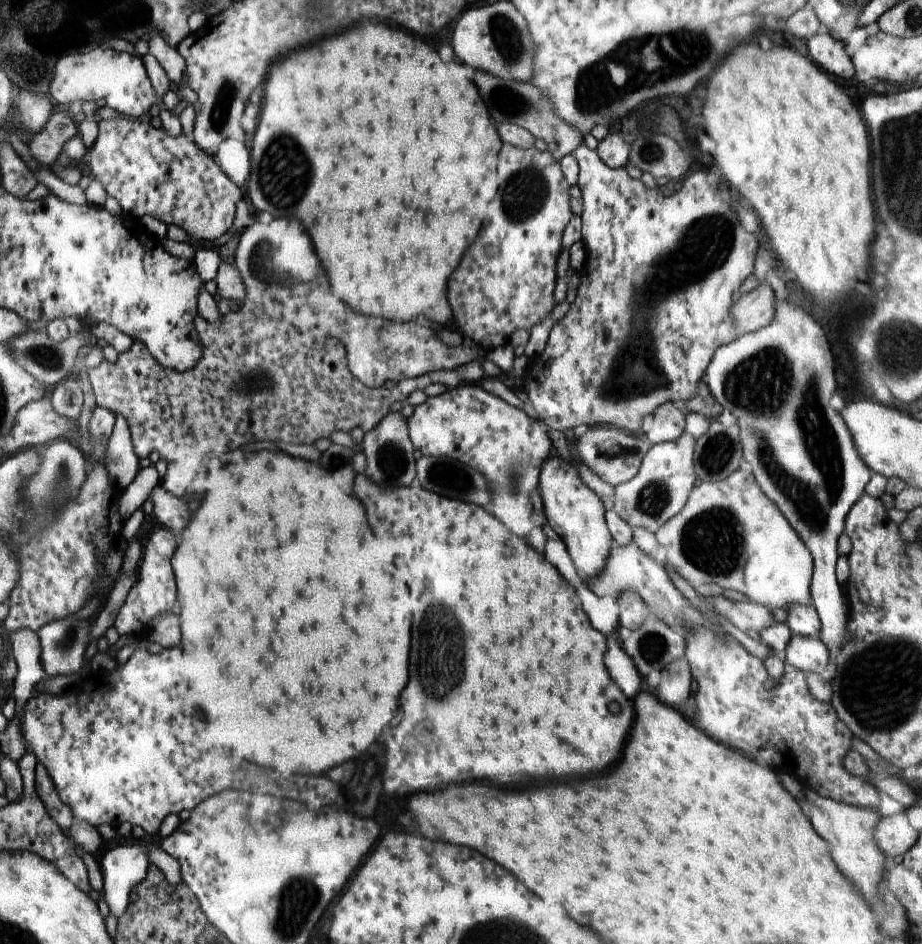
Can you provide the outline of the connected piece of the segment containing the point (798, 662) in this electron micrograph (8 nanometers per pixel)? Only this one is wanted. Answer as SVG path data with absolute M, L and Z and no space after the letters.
M793 635L784 652L785 662L803 673L819 673L830 660L829 648L819 639Z

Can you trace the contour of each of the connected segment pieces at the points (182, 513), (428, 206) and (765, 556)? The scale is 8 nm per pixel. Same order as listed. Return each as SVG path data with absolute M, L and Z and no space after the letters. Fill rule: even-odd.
M161 485L150 492L147 508L152 508L160 526L168 530L184 530L186 522L192 518L186 504L169 494Z
M364 18L358 26L332 36L324 42L316 42L308 48L294 50L292 54L284 56L282 60L274 62L268 70L268 78L264 82L264 102L260 105L258 125L252 140L250 150L250 176L248 176L249 201L262 212L270 212L274 219L298 218L306 232L312 238L314 250L322 262L322 266L328 272L330 286L334 294L346 302L356 313L372 314L380 318L390 318L396 322L412 320L416 314L424 314L430 320L438 324L446 324L452 318L448 300L446 300L446 280L450 278L450 272L454 266L458 266L464 250L468 244L474 242L480 224L484 222L488 214L488 184L494 182L494 172L498 164L498 152L502 148L502 142L498 138L498 132L490 124L490 116L486 112L486 106L474 86L472 76L475 69L468 68L460 62L444 64L440 56L436 56L436 50L424 44L418 38L412 38L410 34L402 30L388 28L386 24L370 24L368 18ZM348 106L358 106L354 118L354 132L358 134L344 134L344 110Z
M738 469L730 476L727 476L720 482L701 482L699 486L695 486L689 494L688 500L684 508L678 512L676 516L667 520L656 532L656 540L660 545L666 548L666 556L668 564L686 581L697 589L703 589L704 584L717 584L722 588L730 588L742 592L744 596L748 596L753 603L758 603L773 608L788 608L796 603L810 603L811 594L811 578L813 577L813 558L805 542L798 536L798 533L790 526L788 519L782 514L782 511L764 494L761 486L756 482L752 472L742 471Z

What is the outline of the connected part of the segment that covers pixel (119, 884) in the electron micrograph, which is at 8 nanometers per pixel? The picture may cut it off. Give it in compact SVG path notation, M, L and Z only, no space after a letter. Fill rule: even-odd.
M148 844L132 846L116 846L99 855L99 861L104 876L104 900L110 908L109 914L120 918L128 902L130 894L136 886L146 878L148 868Z

